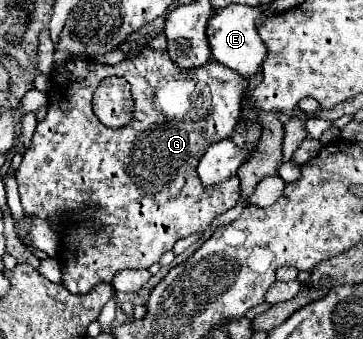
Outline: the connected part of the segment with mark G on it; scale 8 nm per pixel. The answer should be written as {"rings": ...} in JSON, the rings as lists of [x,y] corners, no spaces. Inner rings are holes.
{"rings":[[[143,47],[139,51],[137,57],[131,57],[131,59],[125,59],[117,65],[103,65],[103,63],[97,63],[97,61],[91,61],[91,59],[85,59],[85,57],[75,57],[75,59],[67,59],[63,61],[51,75],[49,79],[51,87],[47,91],[47,97],[49,97],[49,107],[47,107],[47,117],[43,121],[37,123],[37,129],[35,129],[35,135],[33,135],[33,143],[31,147],[27,149],[27,153],[23,155],[23,161],[21,161],[21,167],[17,171],[17,185],[19,185],[19,197],[21,197],[21,205],[23,205],[23,211],[31,217],[57,217],[61,221],[61,231],[59,231],[59,251],[57,251],[57,259],[61,263],[61,273],[63,273],[63,287],[69,289],[71,293],[75,295],[83,295],[87,293],[89,289],[93,289],[97,283],[109,283],[113,279],[115,273],[123,271],[123,269],[149,269],[153,263],[157,263],[161,259],[163,253],[171,251],[175,241],[195,233],[195,231],[205,231],[211,227],[211,221],[215,217],[219,217],[221,213],[225,213],[227,209],[235,207],[237,201],[239,201],[239,179],[233,175],[217,185],[211,185],[211,187],[205,187],[197,175],[197,165],[203,157],[203,153],[207,151],[209,145],[221,141],[221,139],[227,139],[231,135],[231,131],[235,129],[235,125],[239,123],[239,117],[241,117],[241,99],[243,99],[243,93],[249,89],[249,81],[245,77],[239,77],[235,71],[219,65],[217,61],[209,61],[207,65],[201,65],[201,67],[195,67],[195,69],[181,69],[177,67],[169,53],[163,51],[163,49],[153,49],[153,47]],[[111,75],[117,75],[117,77],[123,77],[129,81],[131,85],[131,91],[133,91],[133,101],[135,101],[135,107],[133,107],[133,119],[125,125],[125,127],[119,127],[119,129],[109,129],[105,127],[93,113],[91,109],[91,89],[97,89],[99,83],[105,79],[105,77],[111,77]],[[85,221],[99,221],[99,225],[105,225],[109,227],[111,231],[111,243],[105,247],[105,251],[95,251],[89,247],[87,243],[87,235],[85,235],[85,229],[89,227],[89,223]]]}

